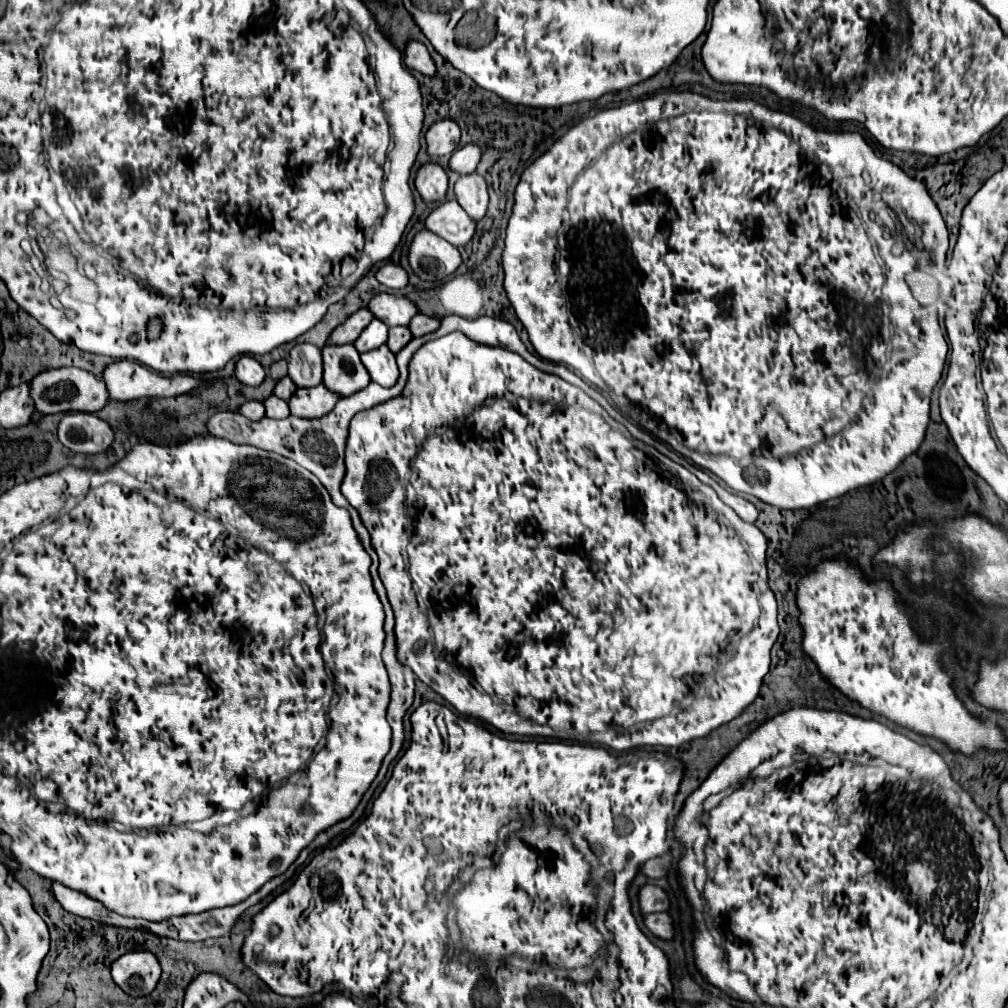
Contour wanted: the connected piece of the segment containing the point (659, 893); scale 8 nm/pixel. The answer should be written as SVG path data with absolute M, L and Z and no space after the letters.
M644 885L638 897L640 897L642 913L662 913L662 911L668 911L672 905L666 891L656 885Z

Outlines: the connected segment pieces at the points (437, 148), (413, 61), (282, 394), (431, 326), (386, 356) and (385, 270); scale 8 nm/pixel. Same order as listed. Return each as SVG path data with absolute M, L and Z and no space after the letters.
M440 119L426 131L428 155L450 155L460 143L460 127L454 119Z
M410 41L406 47L406 67L420 71L426 77L434 77L436 75L436 63L430 57L428 49L418 43L418 41Z
M286 375L286 377L282 377L282 379L278 381L278 385L276 385L276 389L274 389L274 395L288 401L288 399L292 397L292 391L296 391L296 389L298 389L296 383L292 383L292 379L288 379L288 375Z
M418 313L418 315L410 321L412 335L416 335L416 337L422 337L422 335L426 335L426 333L436 331L438 325L440 325L440 319L430 317L430 315L424 315L424 313Z
M380 345L378 349L366 351L360 357L362 357L362 363L368 369L372 381L376 381L384 387L392 387L398 381L400 371L398 371L394 353L388 351L388 345Z
M394 263L382 265L376 273L376 279L392 289L402 289L408 285L408 273L400 265L394 265Z

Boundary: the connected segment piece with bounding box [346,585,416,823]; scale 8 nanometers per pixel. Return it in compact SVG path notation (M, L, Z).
M376 585L376 593L378 593L378 597L380 597L380 601L382 601L382 605L384 605L384 611L386 611L386 621L384 621L386 647L384 647L384 655L382 655L382 659L384 659L384 665L386 665L386 669L388 669L390 685L392 685L392 691L390 691L390 705L388 705L388 711L386 711L386 719L388 719L388 723L390 723L390 727L392 727L392 747L390 747L388 755L384 757L382 767L380 767L380 773L378 773L378 777L372 781L372 785L370 785L370 789L366 791L366 795L364 795L362 803L356 807L356 811L354 811L350 817L346 817L346 819L350 819L352 823L356 823L356 821L360 821L360 819L362 819L364 809L366 809L366 803L370 801L370 797L374 795L374 789L380 785L380 781L384 779L384 775L386 775L386 771L388 771L390 763L392 763L392 761L394 761L394 757L398 755L398 751L400 751L400 747L402 747L402 737L404 737L404 735L402 735L402 717L404 717L404 713L410 709L410 705L412 705L412 701L414 701L414 681L416 681L416 677L412 675L412 671L408 671L408 667L404 667L404 665L396 659L396 637L394 637L394 611L392 611L392 605L390 605L390 601L388 601L388 597L386 597L386 589L384 589L382 585Z

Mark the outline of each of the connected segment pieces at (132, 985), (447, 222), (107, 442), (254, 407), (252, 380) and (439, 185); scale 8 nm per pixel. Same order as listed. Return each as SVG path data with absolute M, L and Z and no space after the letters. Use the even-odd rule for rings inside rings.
M130 951L112 963L114 981L132 997L148 995L160 979L160 963L150 951Z
M452 199L442 203L428 215L426 229L434 231L448 243L460 247L472 239L476 231L476 221L462 209L462 205L456 199Z
M66 413L58 425L58 439L74 453L102 453L114 443L114 429L94 413Z
M248 401L240 407L240 413L252 421L258 421L264 417L264 403L262 401Z
M240 357L236 363L236 379L244 385L258 387L266 379L266 371L254 357Z
M426 163L418 169L414 185L426 203L434 203L434 201L440 201L446 197L448 175L446 175L442 165Z

